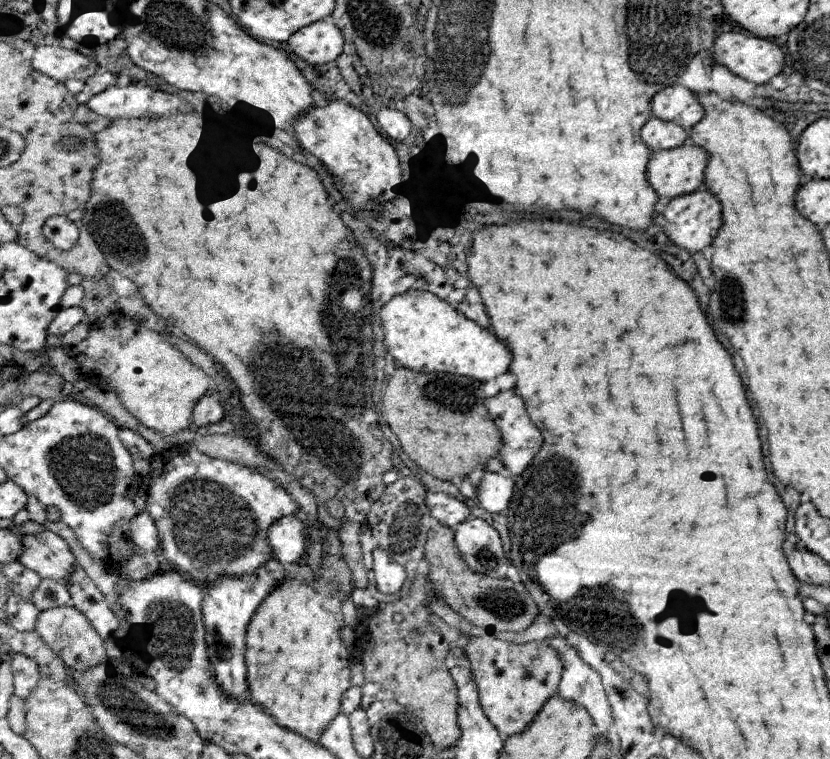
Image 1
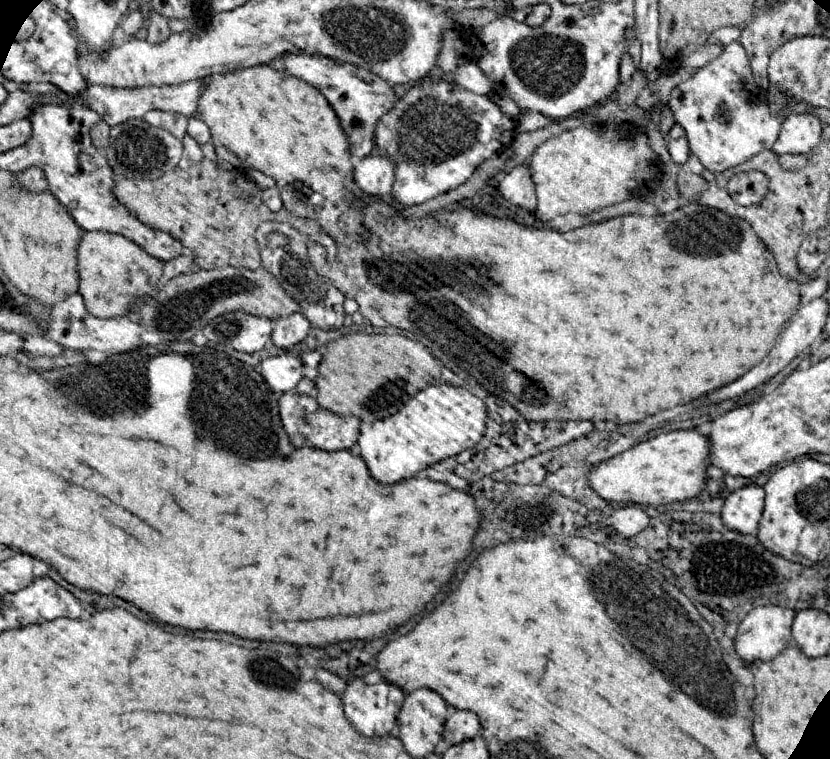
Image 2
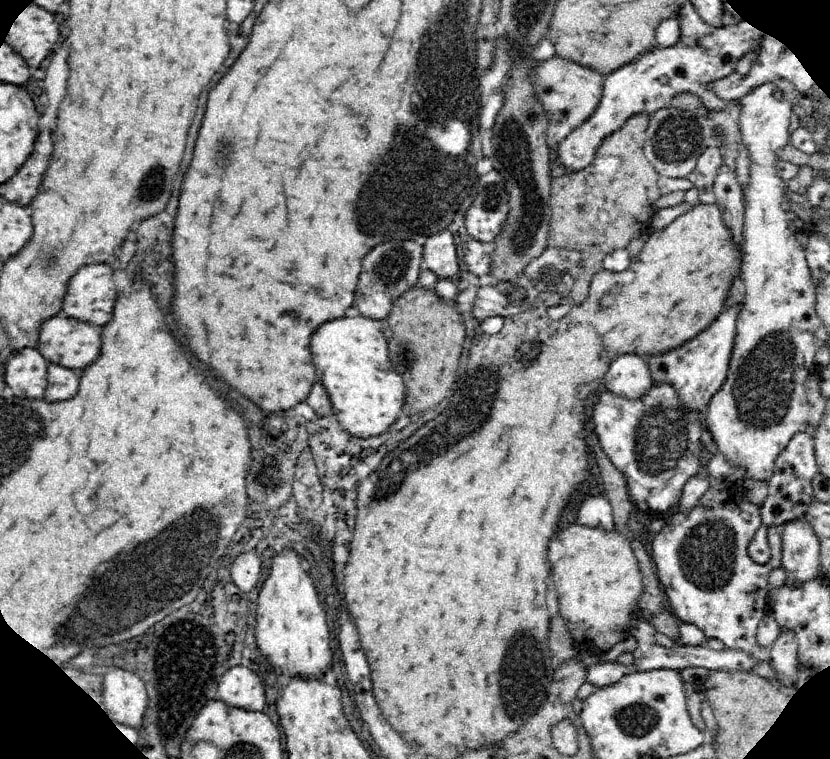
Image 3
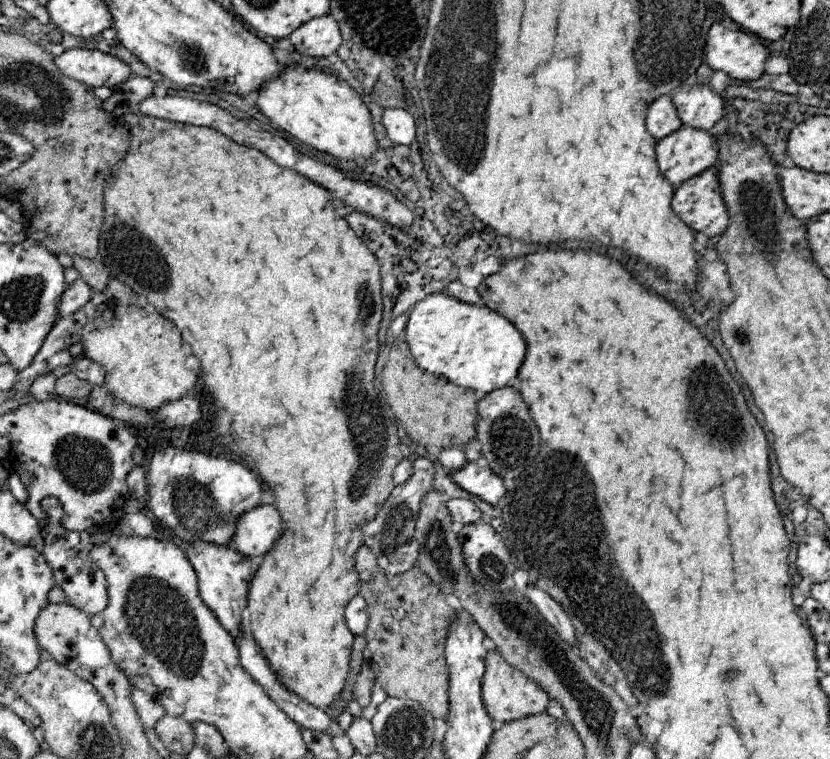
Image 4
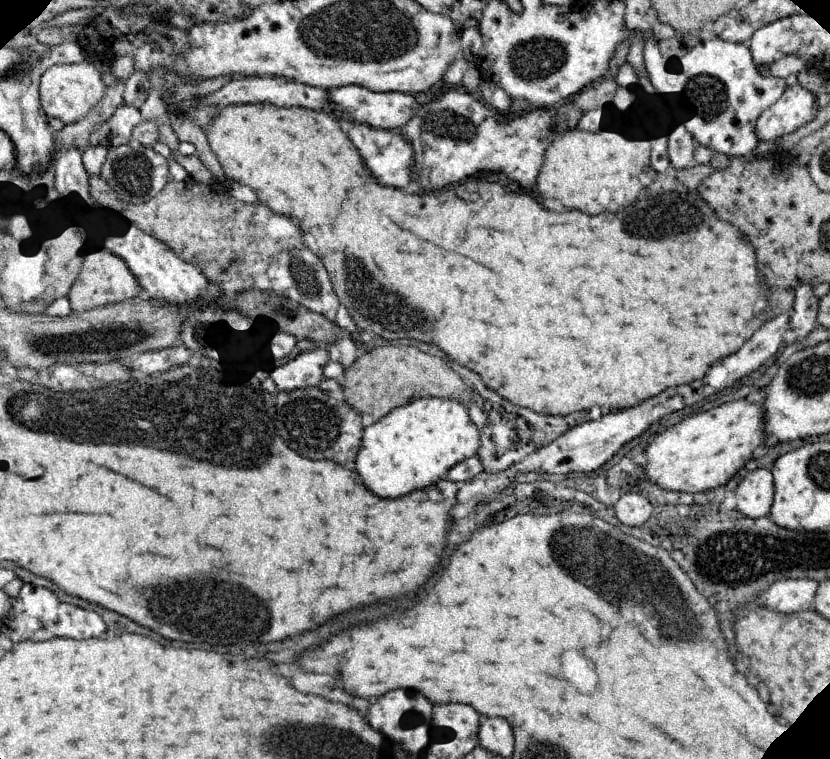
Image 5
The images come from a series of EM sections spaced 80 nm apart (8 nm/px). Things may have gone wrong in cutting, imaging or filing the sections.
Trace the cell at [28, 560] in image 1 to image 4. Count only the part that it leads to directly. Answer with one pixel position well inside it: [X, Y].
[5, 514]

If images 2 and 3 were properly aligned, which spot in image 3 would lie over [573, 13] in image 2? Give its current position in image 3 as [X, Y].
[757, 585]

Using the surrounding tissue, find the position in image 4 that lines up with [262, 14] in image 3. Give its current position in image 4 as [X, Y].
[783, 527]

